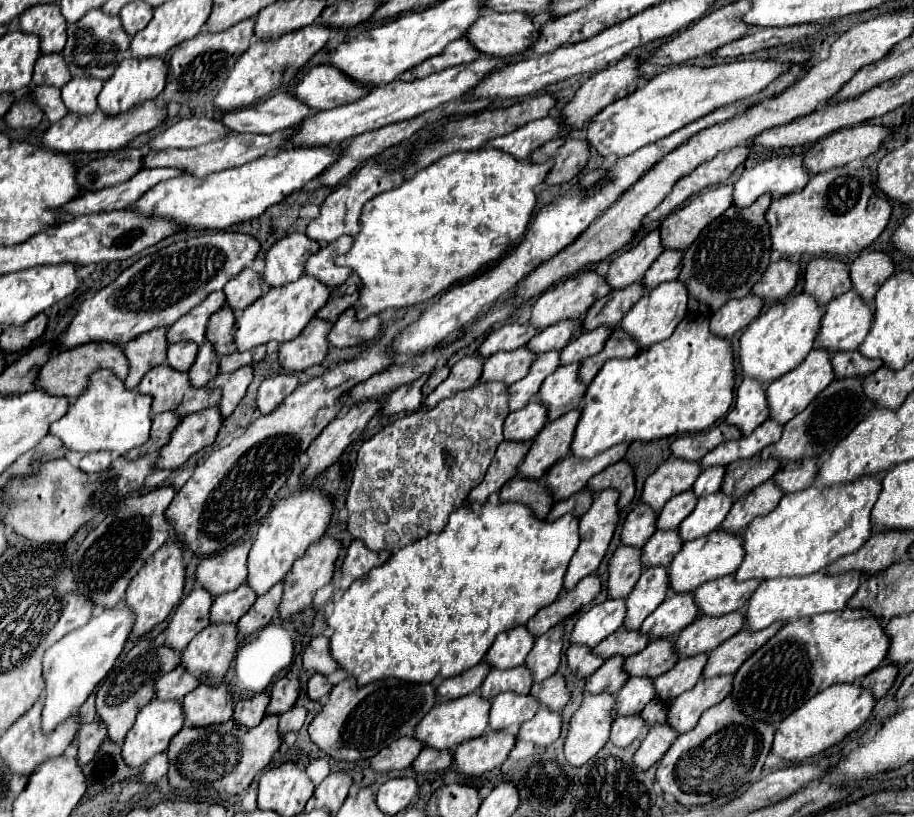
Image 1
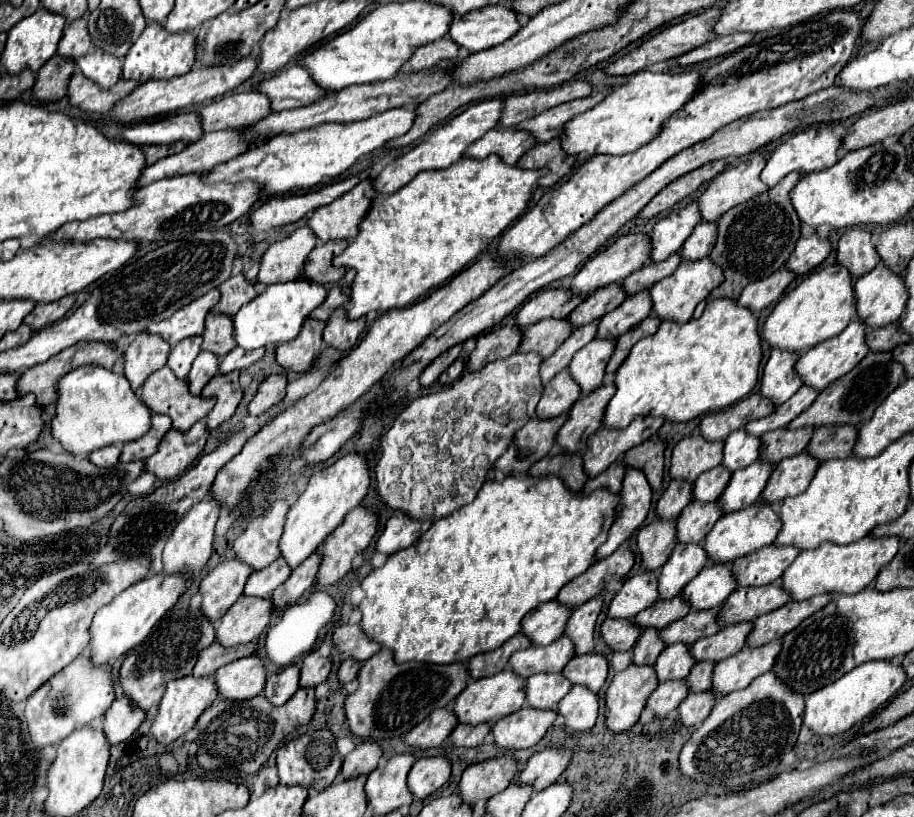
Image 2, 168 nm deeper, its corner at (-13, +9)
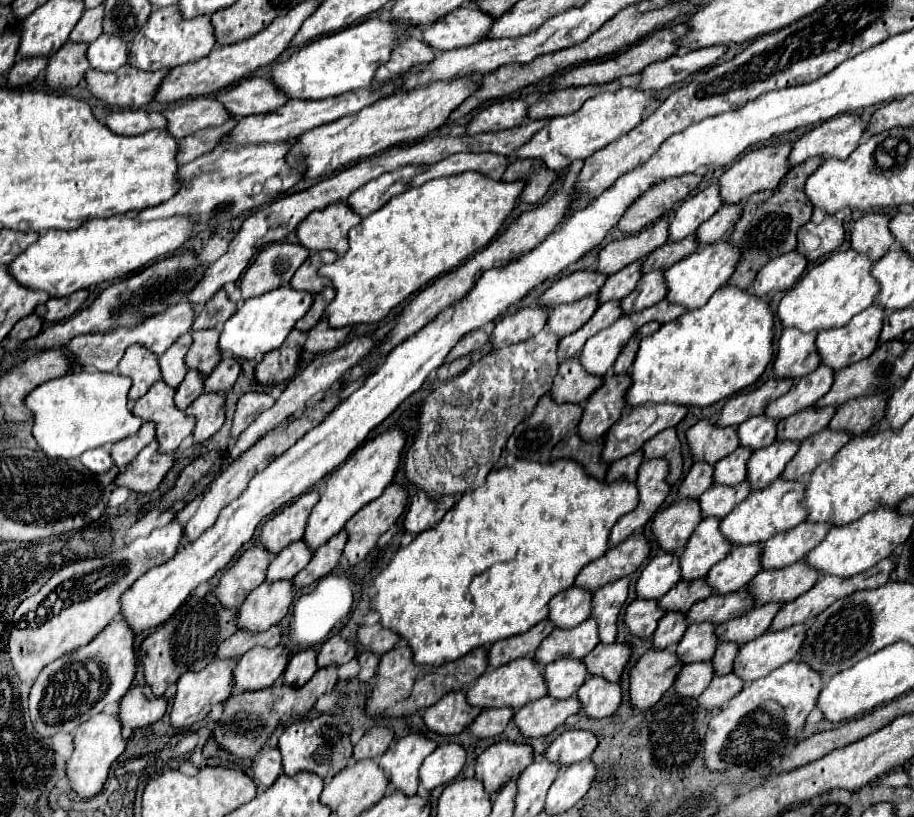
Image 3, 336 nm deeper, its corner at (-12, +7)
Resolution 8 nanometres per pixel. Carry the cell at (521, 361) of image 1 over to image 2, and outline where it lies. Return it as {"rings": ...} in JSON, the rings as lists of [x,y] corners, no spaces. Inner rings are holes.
{"rings":[[[544,319],[540,323],[530,325],[522,333],[522,341],[518,345],[518,353],[540,353],[542,359],[548,359],[560,343],[568,339],[572,333],[572,327],[568,319]]]}

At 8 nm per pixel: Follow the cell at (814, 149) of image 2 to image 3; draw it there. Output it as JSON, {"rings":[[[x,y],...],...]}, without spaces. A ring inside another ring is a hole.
{"rings":[[[843,113],[835,119],[829,119],[821,125],[817,125],[813,131],[805,133],[795,145],[789,155],[789,165],[795,167],[803,163],[809,157],[821,155],[821,157],[839,157],[847,159],[863,139],[867,129],[867,123],[861,119],[861,115],[855,113]]]}

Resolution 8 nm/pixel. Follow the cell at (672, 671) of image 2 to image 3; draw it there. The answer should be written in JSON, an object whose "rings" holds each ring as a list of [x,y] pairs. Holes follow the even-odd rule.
{"rings":[[[693,623],[685,631],[683,639],[677,645],[677,655],[685,663],[695,663],[703,659],[711,659],[715,655],[715,647],[719,645],[719,637],[715,635],[715,623]]]}

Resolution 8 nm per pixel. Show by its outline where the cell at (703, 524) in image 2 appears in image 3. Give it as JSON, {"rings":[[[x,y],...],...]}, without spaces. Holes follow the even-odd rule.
{"rings":[[[747,481],[739,485],[711,485],[701,497],[701,513],[703,517],[717,517],[723,519],[727,513],[733,511],[735,505],[739,505],[747,495],[751,493],[751,487]]]}

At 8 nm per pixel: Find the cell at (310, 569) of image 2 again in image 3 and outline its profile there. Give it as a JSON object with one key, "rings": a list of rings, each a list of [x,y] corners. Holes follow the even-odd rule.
{"rings":[[[341,529],[335,537],[331,537],[323,547],[319,547],[315,551],[315,557],[309,561],[309,565],[299,571],[295,577],[293,577],[293,583],[297,589],[305,587],[305,585],[311,585],[313,581],[325,577],[327,573],[331,573],[337,565],[339,565],[339,559],[343,555],[343,547],[347,543],[347,531]]]}

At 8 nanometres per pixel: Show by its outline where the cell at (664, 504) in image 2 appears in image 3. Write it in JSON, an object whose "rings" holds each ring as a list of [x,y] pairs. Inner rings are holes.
{"rings":[[[699,461],[691,467],[689,475],[683,479],[683,483],[679,487],[679,497],[697,499],[711,485],[713,485],[713,465],[707,461]]]}

